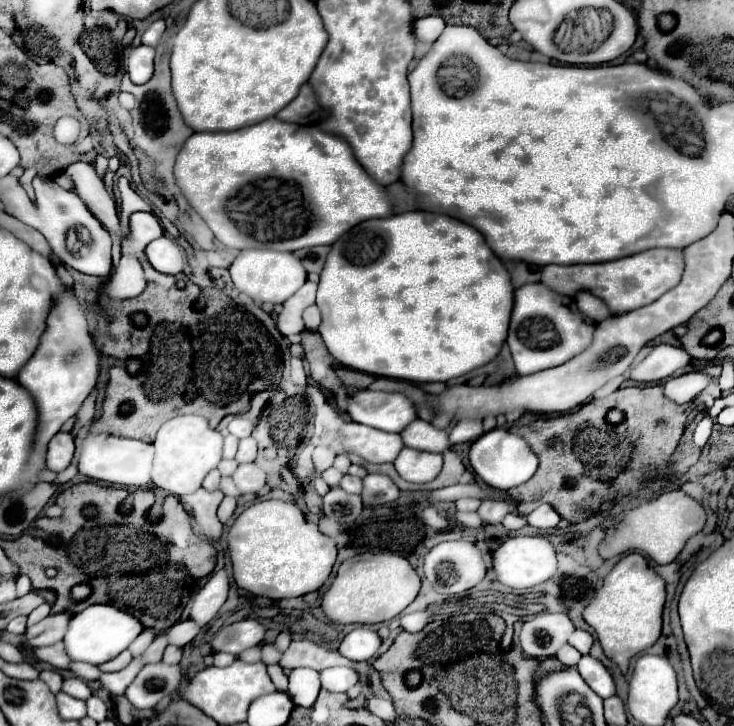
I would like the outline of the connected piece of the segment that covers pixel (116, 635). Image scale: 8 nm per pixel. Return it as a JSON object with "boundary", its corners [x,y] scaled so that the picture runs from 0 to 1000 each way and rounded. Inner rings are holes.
{"boundary":[[[128,832],[120,835],[117,840],[106,843],[93,862],[93,871],[87,876],[90,895],[95,906],[104,912],[120,912],[120,915],[142,915],[153,906],[158,906],[163,898],[169,898],[183,879],[196,868],[196,862],[177,846],[150,835],[150,832]]]}

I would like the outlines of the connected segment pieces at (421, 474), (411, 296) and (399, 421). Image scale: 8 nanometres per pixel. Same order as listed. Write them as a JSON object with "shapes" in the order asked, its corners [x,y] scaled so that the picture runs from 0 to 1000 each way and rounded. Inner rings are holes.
{"shapes":[[[[550,617],[537,634],[537,642],[556,664],[589,664],[602,647],[602,625]]],[[[550,292],[550,295],[537,295],[531,300],[520,303],[499,303],[488,311],[482,311],[477,320],[471,320],[460,333],[452,336],[452,344],[444,355],[441,372],[436,377],[436,391],[433,391],[433,410],[431,419],[439,430],[439,446],[433,457],[439,460],[450,488],[469,504],[499,512],[499,515],[512,515],[512,518],[526,518],[526,521],[545,521],[545,523],[564,523],[564,526],[608,526],[616,521],[624,521],[640,510],[654,507],[654,499],[668,499],[678,490],[684,474],[689,471],[692,460],[692,446],[695,446],[695,433],[700,421],[700,394],[695,388],[695,377],[681,361],[681,355],[665,342],[659,325],[608,295],[589,295],[589,292]]],[[[490,537],[477,548],[474,570],[482,581],[523,592],[545,595],[569,576],[567,559],[559,548],[542,540]]]]}

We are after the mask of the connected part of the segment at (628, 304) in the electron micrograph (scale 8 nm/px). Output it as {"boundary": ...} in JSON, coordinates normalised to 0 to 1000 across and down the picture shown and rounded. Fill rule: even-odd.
{"boundary":[[[888,342],[864,353],[853,353],[820,364],[749,364],[738,372],[738,391],[768,408],[782,408],[787,399],[801,399],[826,416],[834,433],[850,433],[896,413],[907,399],[916,399],[932,375],[932,347],[926,342]]]}

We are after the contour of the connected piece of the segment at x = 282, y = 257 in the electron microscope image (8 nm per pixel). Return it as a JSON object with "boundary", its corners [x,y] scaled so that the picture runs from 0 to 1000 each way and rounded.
{"boundary":[[[335,342],[316,361],[313,377],[316,377],[319,394],[327,402],[338,405],[351,419],[360,419],[360,416],[384,419],[417,388],[417,372],[411,366],[411,358],[401,353],[401,347],[379,347],[379,344]]]}

